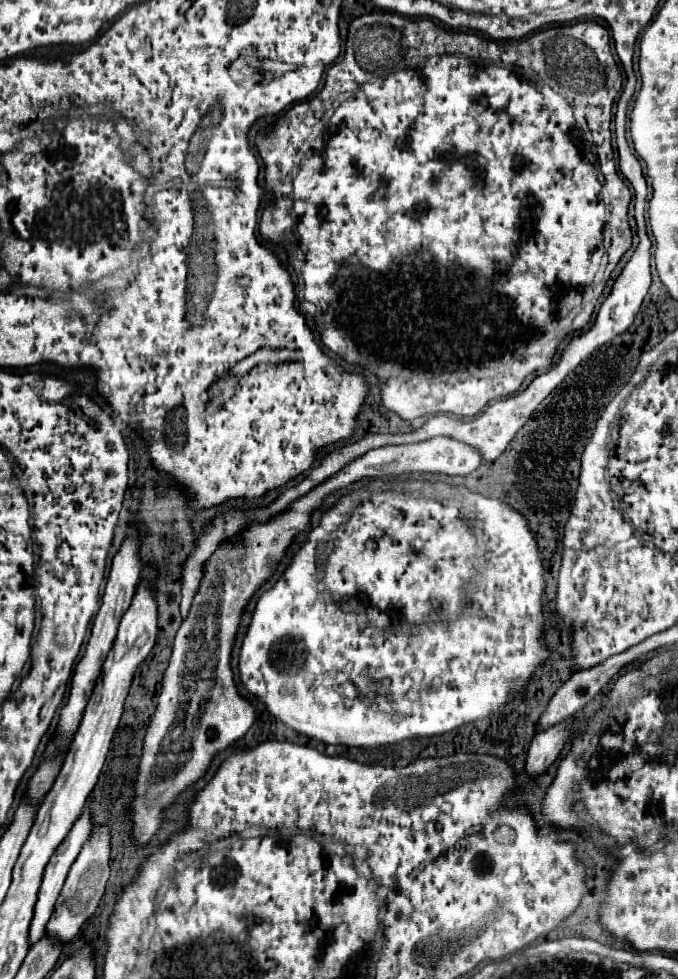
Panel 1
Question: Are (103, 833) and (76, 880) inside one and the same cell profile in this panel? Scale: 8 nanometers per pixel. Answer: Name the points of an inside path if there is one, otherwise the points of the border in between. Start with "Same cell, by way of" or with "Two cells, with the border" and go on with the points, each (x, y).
Same cell, by way of (92, 858)

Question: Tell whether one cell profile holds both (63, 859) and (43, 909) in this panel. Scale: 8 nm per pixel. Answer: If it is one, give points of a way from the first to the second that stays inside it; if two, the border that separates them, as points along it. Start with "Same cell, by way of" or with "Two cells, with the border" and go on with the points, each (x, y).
Same cell, by way of (52, 884)

